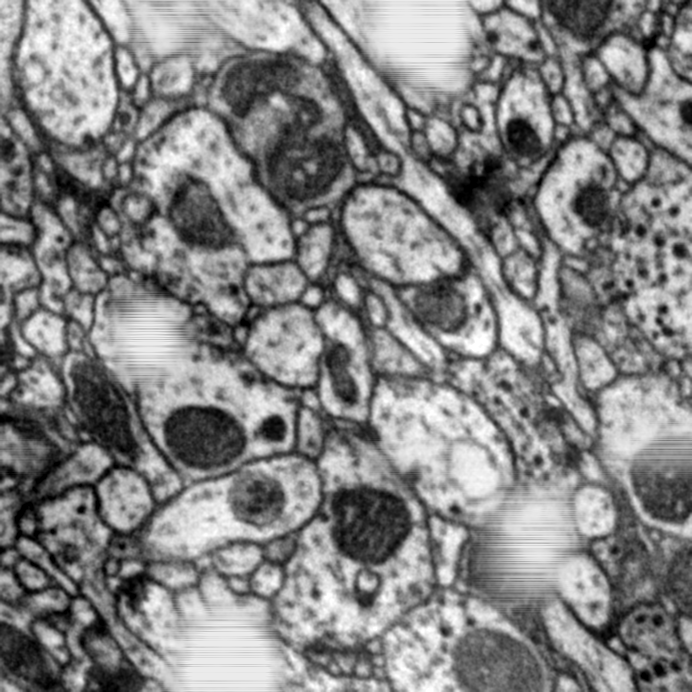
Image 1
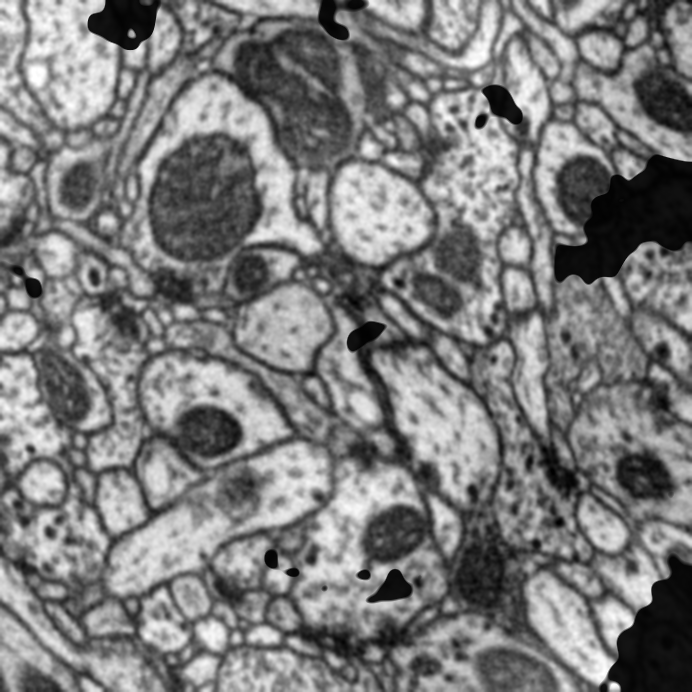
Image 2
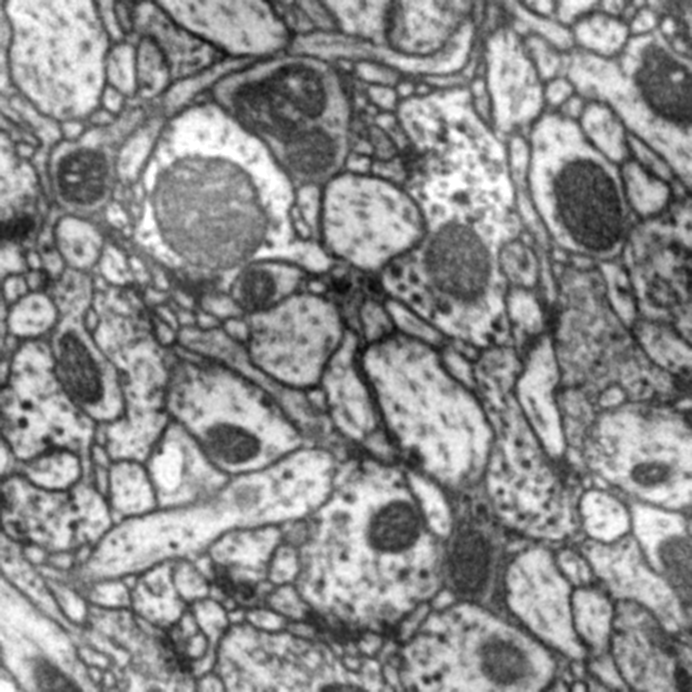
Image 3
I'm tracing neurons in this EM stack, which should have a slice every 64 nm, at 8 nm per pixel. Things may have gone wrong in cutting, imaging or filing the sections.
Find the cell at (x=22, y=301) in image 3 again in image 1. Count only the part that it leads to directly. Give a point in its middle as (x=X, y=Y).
(x=47, y=332)

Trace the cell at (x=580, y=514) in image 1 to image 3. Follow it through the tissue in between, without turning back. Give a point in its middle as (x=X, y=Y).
(x=605, y=518)

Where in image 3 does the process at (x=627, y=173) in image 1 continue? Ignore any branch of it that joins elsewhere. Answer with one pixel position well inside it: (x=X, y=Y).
(x=648, y=195)

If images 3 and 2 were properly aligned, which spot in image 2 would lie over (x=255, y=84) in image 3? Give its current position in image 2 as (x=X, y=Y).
(x=263, y=43)

